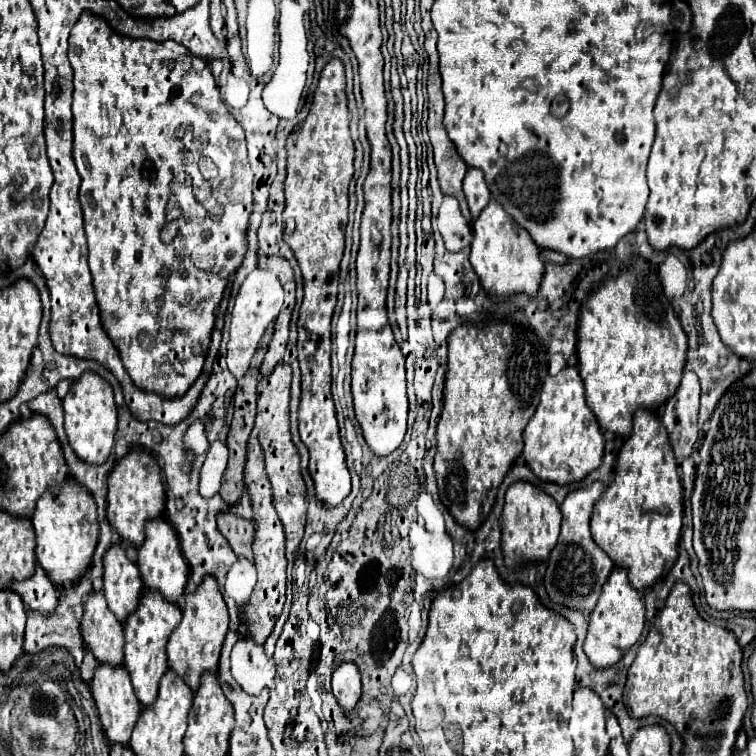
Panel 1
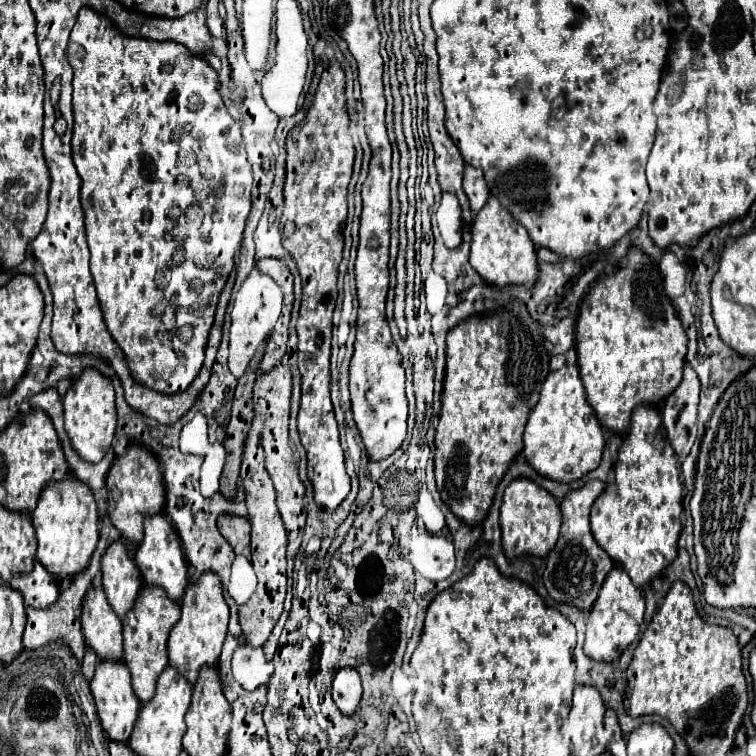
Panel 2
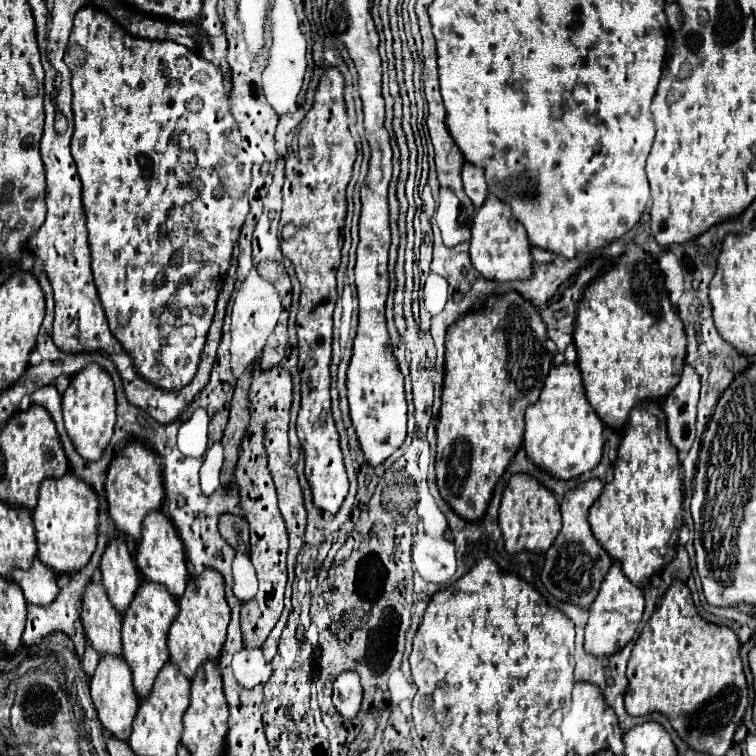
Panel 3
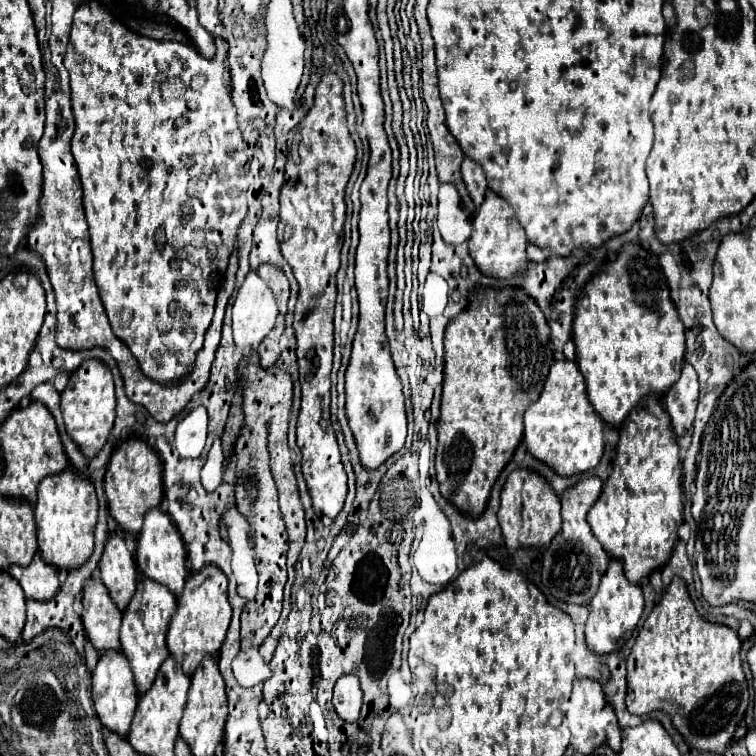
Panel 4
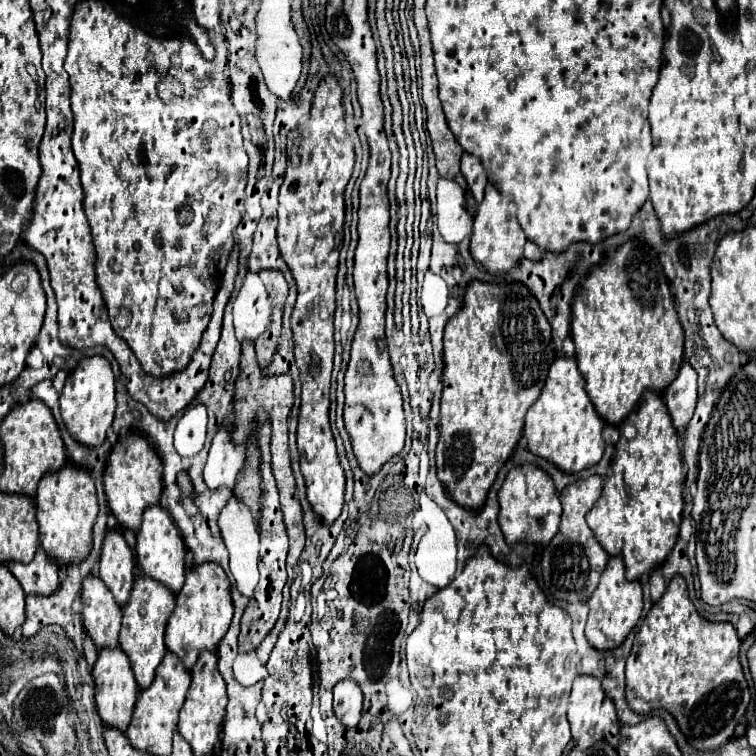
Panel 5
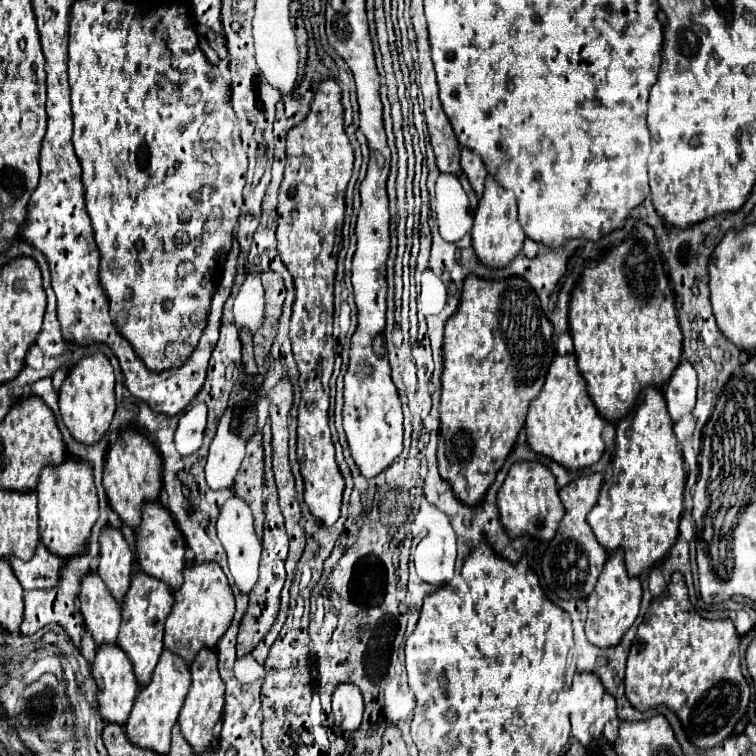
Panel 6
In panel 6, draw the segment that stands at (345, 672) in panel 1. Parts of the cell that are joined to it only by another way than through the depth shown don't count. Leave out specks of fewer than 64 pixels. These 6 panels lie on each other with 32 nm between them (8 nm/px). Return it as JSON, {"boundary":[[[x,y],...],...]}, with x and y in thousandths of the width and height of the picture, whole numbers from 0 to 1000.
{"boundary":[[[452,905],[439,918],[439,944],[444,952],[444,960],[450,960],[458,968],[468,968],[476,963],[481,931],[479,918],[474,907]]]}

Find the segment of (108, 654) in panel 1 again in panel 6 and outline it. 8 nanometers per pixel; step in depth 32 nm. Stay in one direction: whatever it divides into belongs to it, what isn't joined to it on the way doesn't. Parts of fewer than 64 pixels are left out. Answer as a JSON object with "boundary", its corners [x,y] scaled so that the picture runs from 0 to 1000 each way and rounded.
{"boundary":[[[111,759],[103,791],[111,828],[124,841],[124,849],[153,849],[159,831],[159,799],[148,791],[143,775],[130,759]]]}

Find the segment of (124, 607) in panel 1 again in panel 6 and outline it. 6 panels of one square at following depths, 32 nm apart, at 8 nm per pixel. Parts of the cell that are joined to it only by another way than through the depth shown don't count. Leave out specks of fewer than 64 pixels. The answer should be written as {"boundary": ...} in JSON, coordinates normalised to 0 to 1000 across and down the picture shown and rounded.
{"boundary":[[[138,696],[132,704],[132,749],[130,759],[138,772],[146,778],[148,788],[159,796],[169,780],[175,762],[177,733],[164,714],[161,704],[146,696]]]}

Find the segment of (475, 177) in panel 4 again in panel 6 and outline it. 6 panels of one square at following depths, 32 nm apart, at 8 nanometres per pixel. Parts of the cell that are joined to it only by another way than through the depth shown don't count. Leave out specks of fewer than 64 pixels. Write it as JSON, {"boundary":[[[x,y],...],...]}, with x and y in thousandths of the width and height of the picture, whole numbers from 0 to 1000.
{"boundary":[[[611,196],[611,225],[616,228],[624,249],[630,251],[632,262],[635,262],[635,254],[640,249],[640,235],[643,235],[643,220],[638,214],[635,206],[630,206],[627,198],[619,198],[619,196]]]}

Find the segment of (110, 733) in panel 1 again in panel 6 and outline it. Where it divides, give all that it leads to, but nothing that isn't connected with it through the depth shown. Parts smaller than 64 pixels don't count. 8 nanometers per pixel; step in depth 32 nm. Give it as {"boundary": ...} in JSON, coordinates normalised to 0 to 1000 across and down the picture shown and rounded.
{"boundary":[[[135,852],[127,860],[127,870],[122,876],[122,894],[130,905],[130,929],[132,929],[132,944],[140,955],[156,955],[167,958],[169,942],[175,939],[180,915],[183,915],[183,899],[177,894],[177,884],[172,878],[172,870],[156,852]]]}

